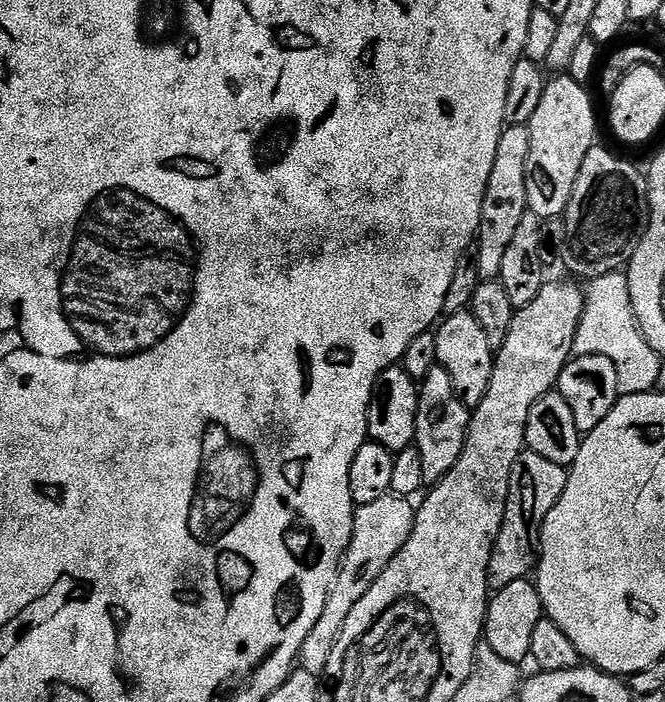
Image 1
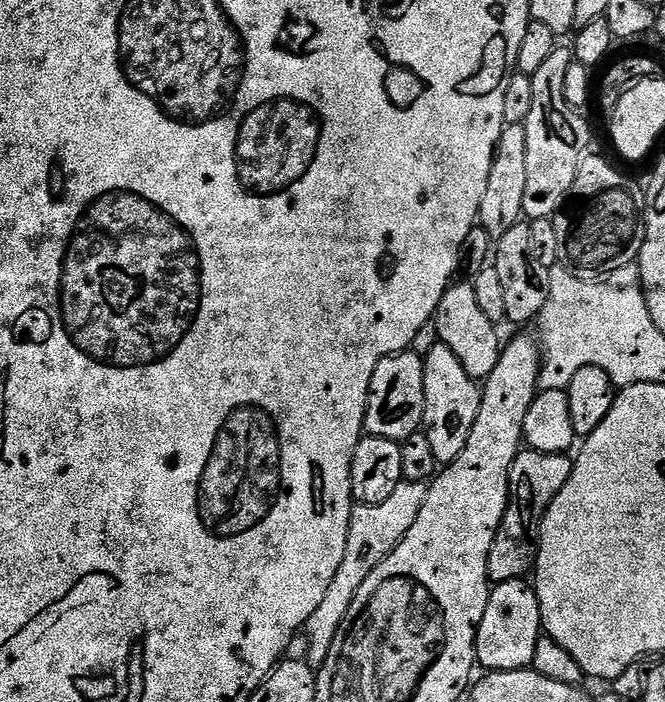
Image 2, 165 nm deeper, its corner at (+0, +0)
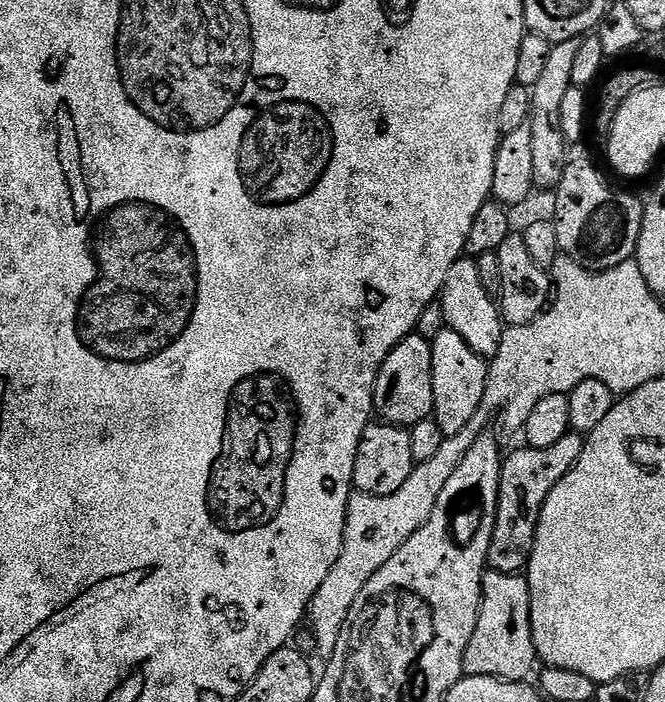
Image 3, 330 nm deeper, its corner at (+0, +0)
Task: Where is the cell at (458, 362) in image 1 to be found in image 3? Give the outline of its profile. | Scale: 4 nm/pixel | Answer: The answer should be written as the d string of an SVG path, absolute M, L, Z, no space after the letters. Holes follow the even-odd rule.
M461 258L454 262L454 266L450 266L450 274L446 274L444 290L440 293L438 302L444 311L445 325L454 329L466 341L466 346L474 350L474 354L485 358L496 355L506 325L500 315L497 301L488 293L486 286L482 286L475 259Z

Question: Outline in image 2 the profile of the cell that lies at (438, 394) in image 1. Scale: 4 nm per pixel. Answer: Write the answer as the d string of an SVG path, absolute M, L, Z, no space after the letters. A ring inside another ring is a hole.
M437 342L434 350L424 356L424 389L426 410L422 430L426 438L430 438L437 465L453 464L470 439L470 430L474 430L474 418L478 418L480 409L481 385L466 374L466 369L462 362L458 362L450 346Z

